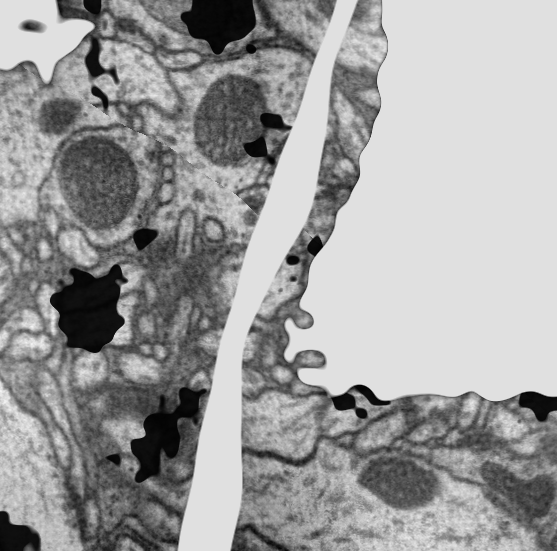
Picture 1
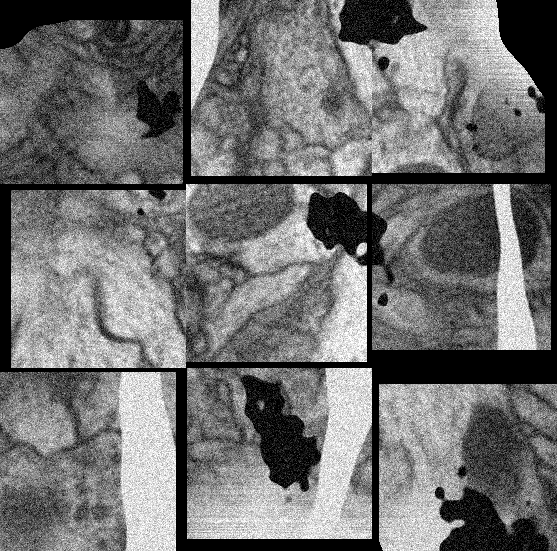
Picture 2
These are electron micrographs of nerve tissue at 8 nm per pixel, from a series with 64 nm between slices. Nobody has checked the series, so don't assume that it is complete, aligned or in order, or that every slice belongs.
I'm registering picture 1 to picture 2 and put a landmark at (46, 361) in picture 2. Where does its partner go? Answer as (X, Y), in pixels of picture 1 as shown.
(312, 522)

